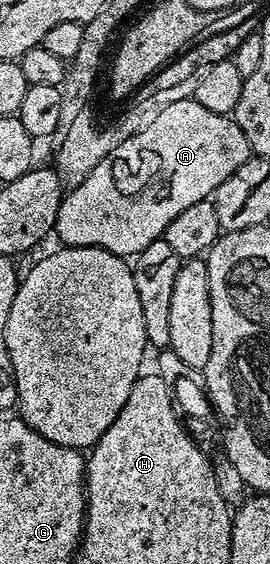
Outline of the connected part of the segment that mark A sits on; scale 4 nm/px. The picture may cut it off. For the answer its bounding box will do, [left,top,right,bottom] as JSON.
[54,98,251,258]

